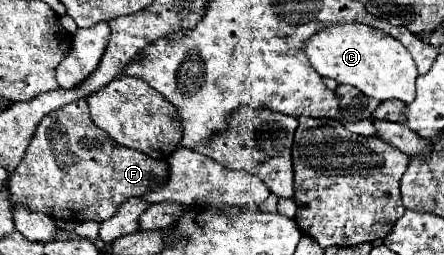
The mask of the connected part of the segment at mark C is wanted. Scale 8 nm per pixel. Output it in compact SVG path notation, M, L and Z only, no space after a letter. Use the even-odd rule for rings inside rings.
M361 23L329 25L303 43L303 53L321 77L353 85L369 97L379 101L399 99L403 103L411 103L415 99L417 67L409 51L395 37L389 37L383 31Z

